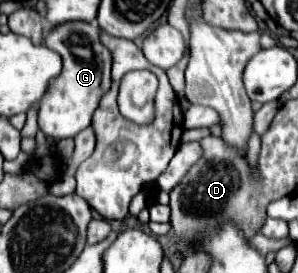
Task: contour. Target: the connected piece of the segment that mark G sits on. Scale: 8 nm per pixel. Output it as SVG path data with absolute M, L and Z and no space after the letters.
M62 24L62 28L54 28L44 38L44 44L62 56L64 68L50 84L50 92L46 92L46 100L42 100L38 108L38 128L52 140L60 142L66 138L74 138L78 132L92 124L92 116L102 100L102 96L110 90L110 52L98 44L100 28L96 24Z

